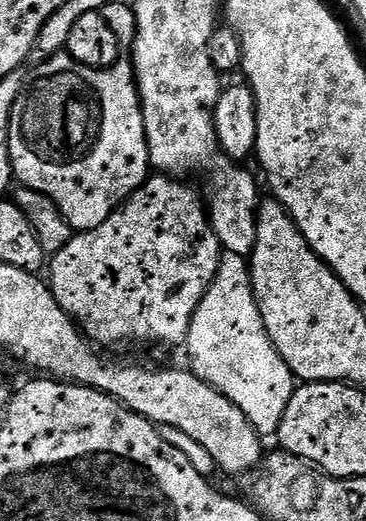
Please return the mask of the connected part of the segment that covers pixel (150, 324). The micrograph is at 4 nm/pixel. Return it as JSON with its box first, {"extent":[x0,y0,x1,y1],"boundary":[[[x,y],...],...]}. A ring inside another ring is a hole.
{"extent":[49,176,225,347],"boundary":[[[174,176],[148,177],[147,181],[118,210],[113,211],[109,220],[105,220],[105,224],[92,230],[76,233],[75,237],[69,240],[69,244],[65,244],[65,248],[61,248],[61,252],[57,252],[50,259],[51,278],[49,277],[49,285],[53,296],[57,300],[57,304],[61,304],[64,312],[70,314],[76,323],[81,324],[84,335],[92,343],[98,344],[100,347],[102,347],[101,345],[115,346],[118,342],[135,342],[138,338],[148,338],[149,341],[160,342],[163,346],[182,347],[186,343],[189,324],[193,320],[193,312],[197,312],[209,284],[213,284],[219,271],[219,262],[225,253],[219,244],[219,238],[216,236],[214,228],[211,226],[211,219],[200,191],[198,194],[193,187],[186,186],[187,184],[186,181]]]}

